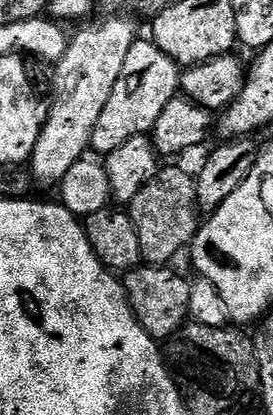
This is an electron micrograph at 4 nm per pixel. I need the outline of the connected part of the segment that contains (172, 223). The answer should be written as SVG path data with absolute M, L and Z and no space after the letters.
M175 164L164 165L133 196L129 213L133 228L137 228L137 240L141 242L142 261L149 266L167 266L179 253L186 251L195 240L201 225L201 211L195 200L196 179Z

